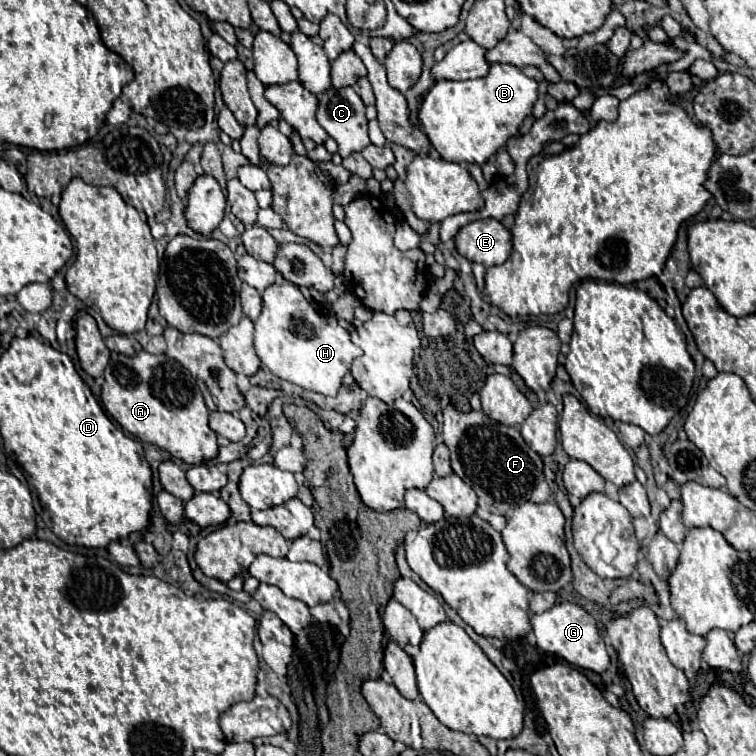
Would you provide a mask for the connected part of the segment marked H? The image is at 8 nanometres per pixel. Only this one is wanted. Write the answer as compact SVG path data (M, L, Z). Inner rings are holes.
M292 283L270 285L262 293L262 301L264 309L254 323L254 347L260 361L280 379L320 395L336 395L352 361L362 355L362 351L350 341L350 335L338 325L336 315L326 307L306 301L302 291ZM294 319L306 323L310 331L290 331Z

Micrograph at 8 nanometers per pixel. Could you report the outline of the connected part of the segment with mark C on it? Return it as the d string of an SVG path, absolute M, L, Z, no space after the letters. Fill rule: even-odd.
M330 87L318 95L318 101L318 123L334 137L342 157L370 145L364 103L352 87Z

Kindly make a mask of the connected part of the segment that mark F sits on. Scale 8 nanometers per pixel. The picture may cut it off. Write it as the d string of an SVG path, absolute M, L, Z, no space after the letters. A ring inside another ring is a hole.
M452 405L446 407L442 415L442 437L450 449L452 469L476 491L482 509L506 515L512 505L530 501L530 493L542 475L542 459L526 445L516 427L496 423L484 411L458 413Z

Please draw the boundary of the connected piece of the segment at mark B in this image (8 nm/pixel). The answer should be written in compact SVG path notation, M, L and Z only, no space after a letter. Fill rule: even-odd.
M494 63L482 79L436 81L418 103L418 121L432 147L444 161L486 163L510 137L520 131L526 115L532 113L538 83L518 67Z

